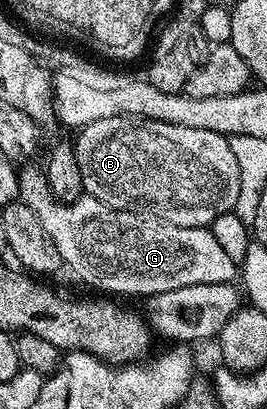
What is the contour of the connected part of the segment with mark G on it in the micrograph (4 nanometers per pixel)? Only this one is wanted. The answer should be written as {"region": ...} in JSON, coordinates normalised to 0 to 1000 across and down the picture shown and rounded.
{"region":[[[157,411],[146,413],[86,413],[67,416],[71,425],[71,477],[67,489],[90,491],[94,499],[124,516],[124,526],[139,526],[139,535],[154,545],[154,555],[169,555],[169,565],[184,575],[184,584],[199,584],[199,604],[213,604],[221,616],[225,641],[240,650],[255,648],[303,685],[326,697],[345,697],[356,707],[375,707],[375,719],[431,721],[416,716],[464,716],[476,726],[521,726],[517,731],[547,731],[569,726],[577,716],[603,711],[648,711],[663,702],[723,702],[723,692],[865,692],[888,677],[888,641],[873,636],[865,623],[813,597],[801,567],[787,557],[764,555],[742,560],[738,555],[663,555],[648,545],[618,545],[596,540],[581,531],[558,531],[547,521],[509,521],[483,511],[427,511],[393,496],[378,496],[356,482],[307,479],[292,482],[273,494],[221,491],[184,467],[184,447],[176,445],[176,425]]]}

